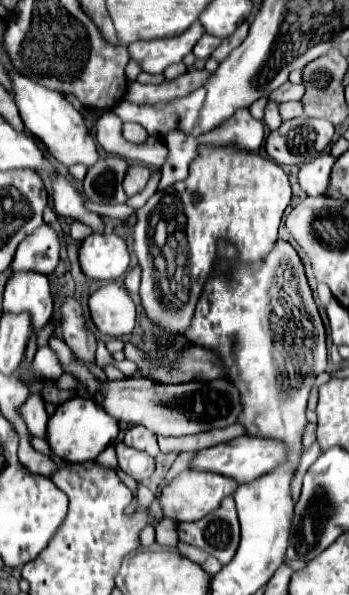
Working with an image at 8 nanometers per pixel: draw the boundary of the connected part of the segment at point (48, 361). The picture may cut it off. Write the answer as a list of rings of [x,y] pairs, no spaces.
[[[43,344],[43,346],[37,350],[37,354],[35,354],[30,366],[23,360],[21,366],[17,369],[17,376],[20,378],[28,369],[33,373],[43,376],[45,380],[49,380],[49,378],[59,378],[59,376],[63,374],[63,366],[61,366],[61,362],[57,360],[57,354],[51,350],[49,344]]]

